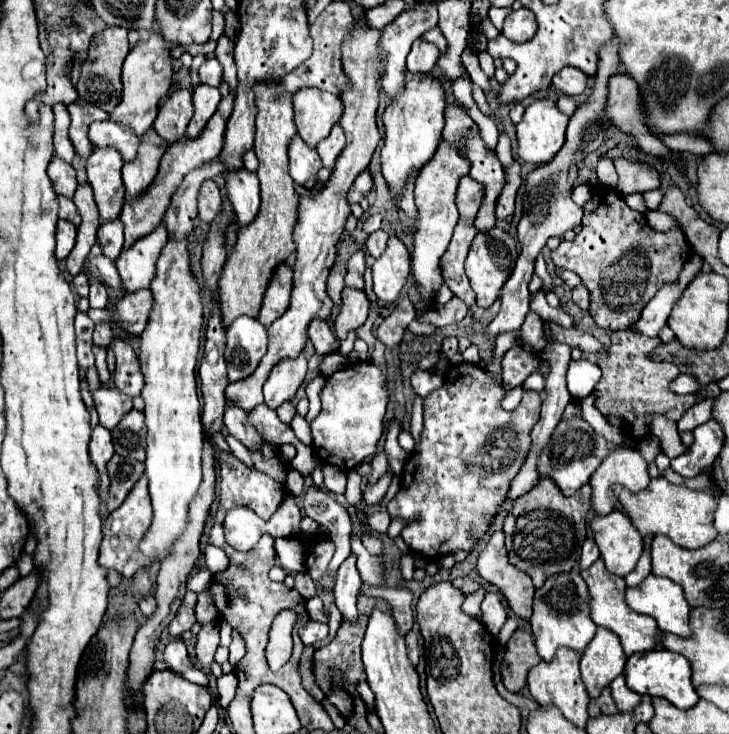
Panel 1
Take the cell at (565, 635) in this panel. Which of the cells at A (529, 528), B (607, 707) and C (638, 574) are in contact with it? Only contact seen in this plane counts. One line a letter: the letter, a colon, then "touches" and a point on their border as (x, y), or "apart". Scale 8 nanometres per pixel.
A: touches (555, 574)
B: apart
C: apart

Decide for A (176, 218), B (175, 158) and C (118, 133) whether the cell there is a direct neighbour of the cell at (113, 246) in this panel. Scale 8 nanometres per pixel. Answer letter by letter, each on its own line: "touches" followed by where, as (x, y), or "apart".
A: apart
B: touches (123, 231)
C: apart

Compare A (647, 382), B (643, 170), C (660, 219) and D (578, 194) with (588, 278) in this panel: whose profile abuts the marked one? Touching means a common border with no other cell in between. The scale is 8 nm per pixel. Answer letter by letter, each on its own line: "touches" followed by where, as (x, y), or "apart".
A: touches (621, 329)
B: touches (619, 192)
C: touches (655, 228)
D: touches (590, 196)

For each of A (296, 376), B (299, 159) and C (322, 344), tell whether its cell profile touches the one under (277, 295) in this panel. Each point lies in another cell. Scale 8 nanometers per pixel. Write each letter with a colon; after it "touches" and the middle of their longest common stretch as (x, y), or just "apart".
A: apart
B: apart
C: apart

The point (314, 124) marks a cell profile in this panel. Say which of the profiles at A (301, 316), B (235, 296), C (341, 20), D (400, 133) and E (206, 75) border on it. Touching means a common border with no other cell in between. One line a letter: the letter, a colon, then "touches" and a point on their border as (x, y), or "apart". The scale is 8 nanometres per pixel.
A: touches (342, 109)
B: touches (293, 115)
C: touches (317, 88)
D: apart
E: apart

